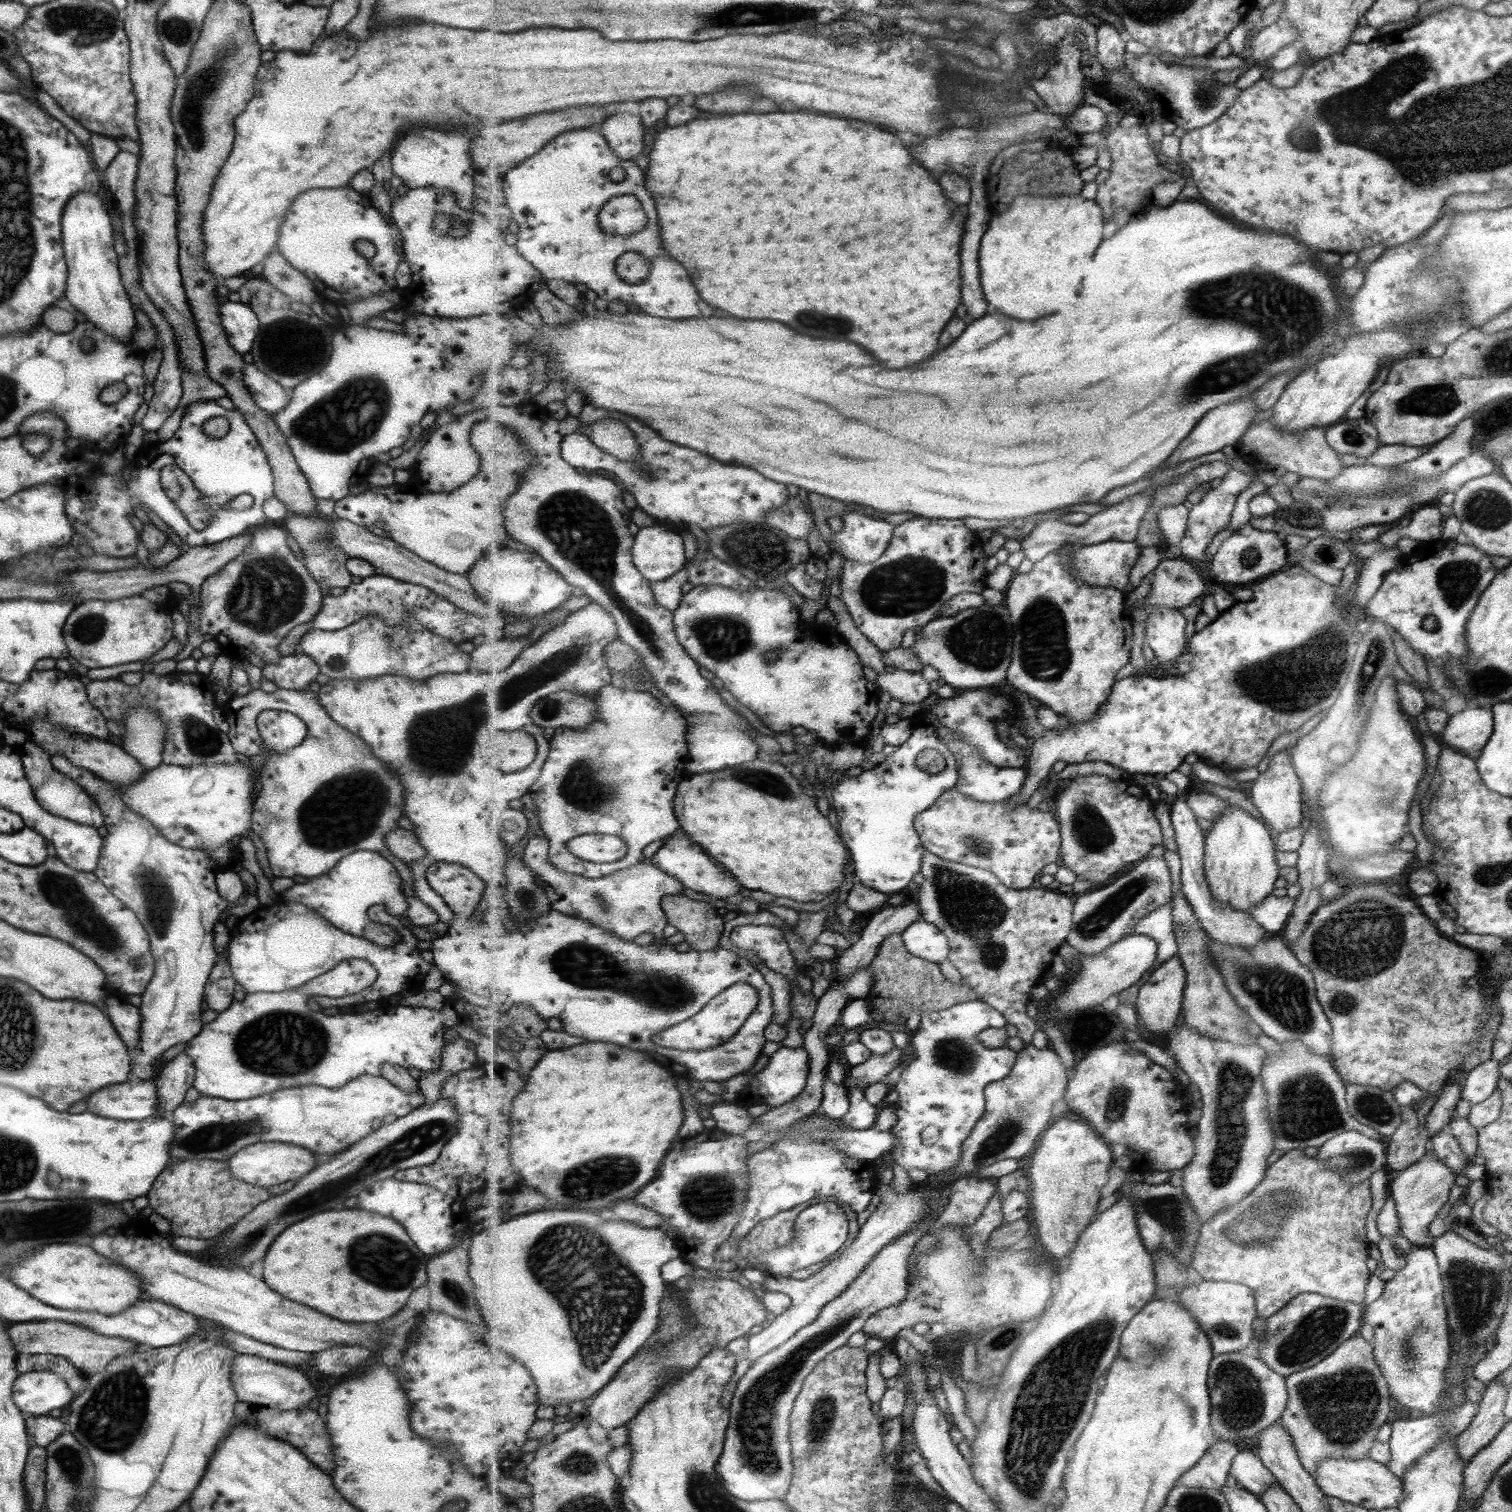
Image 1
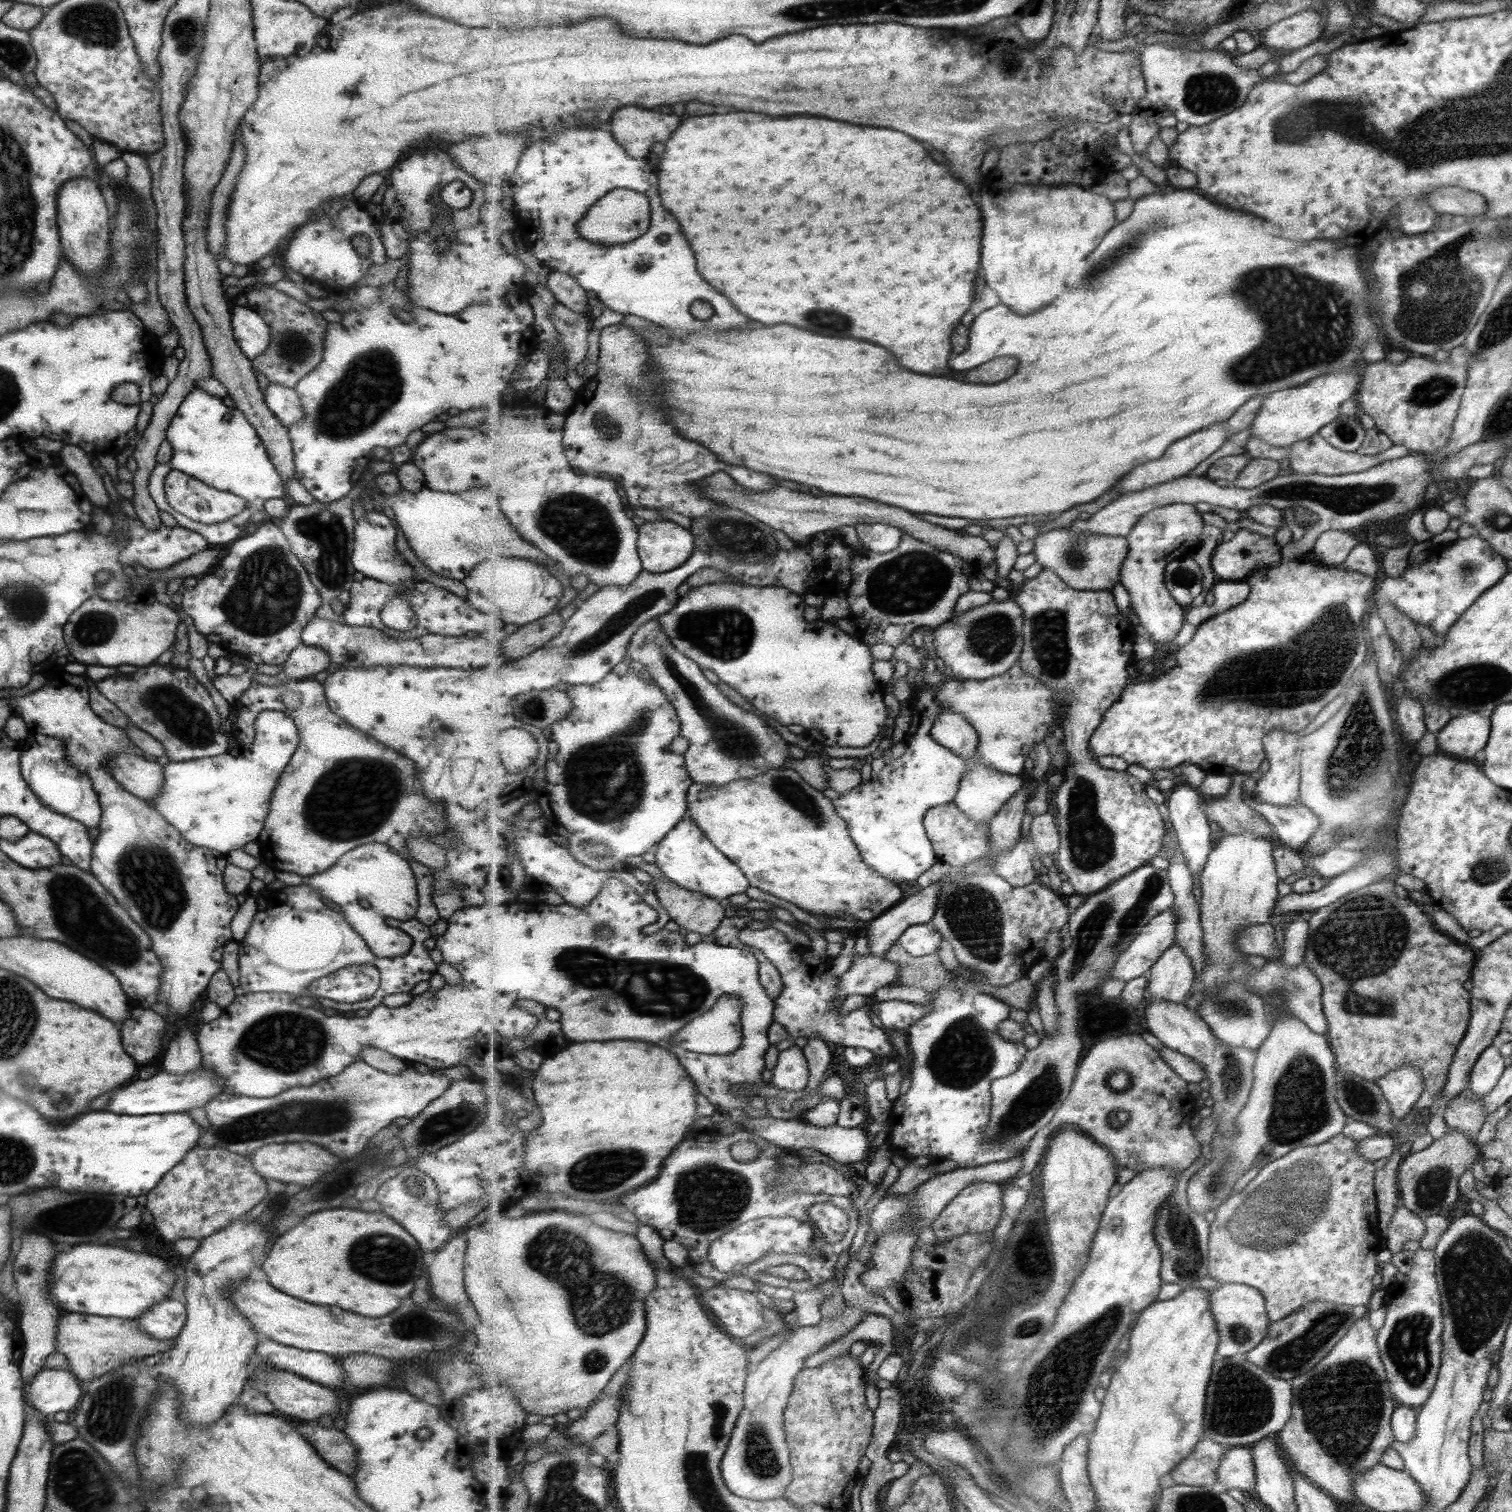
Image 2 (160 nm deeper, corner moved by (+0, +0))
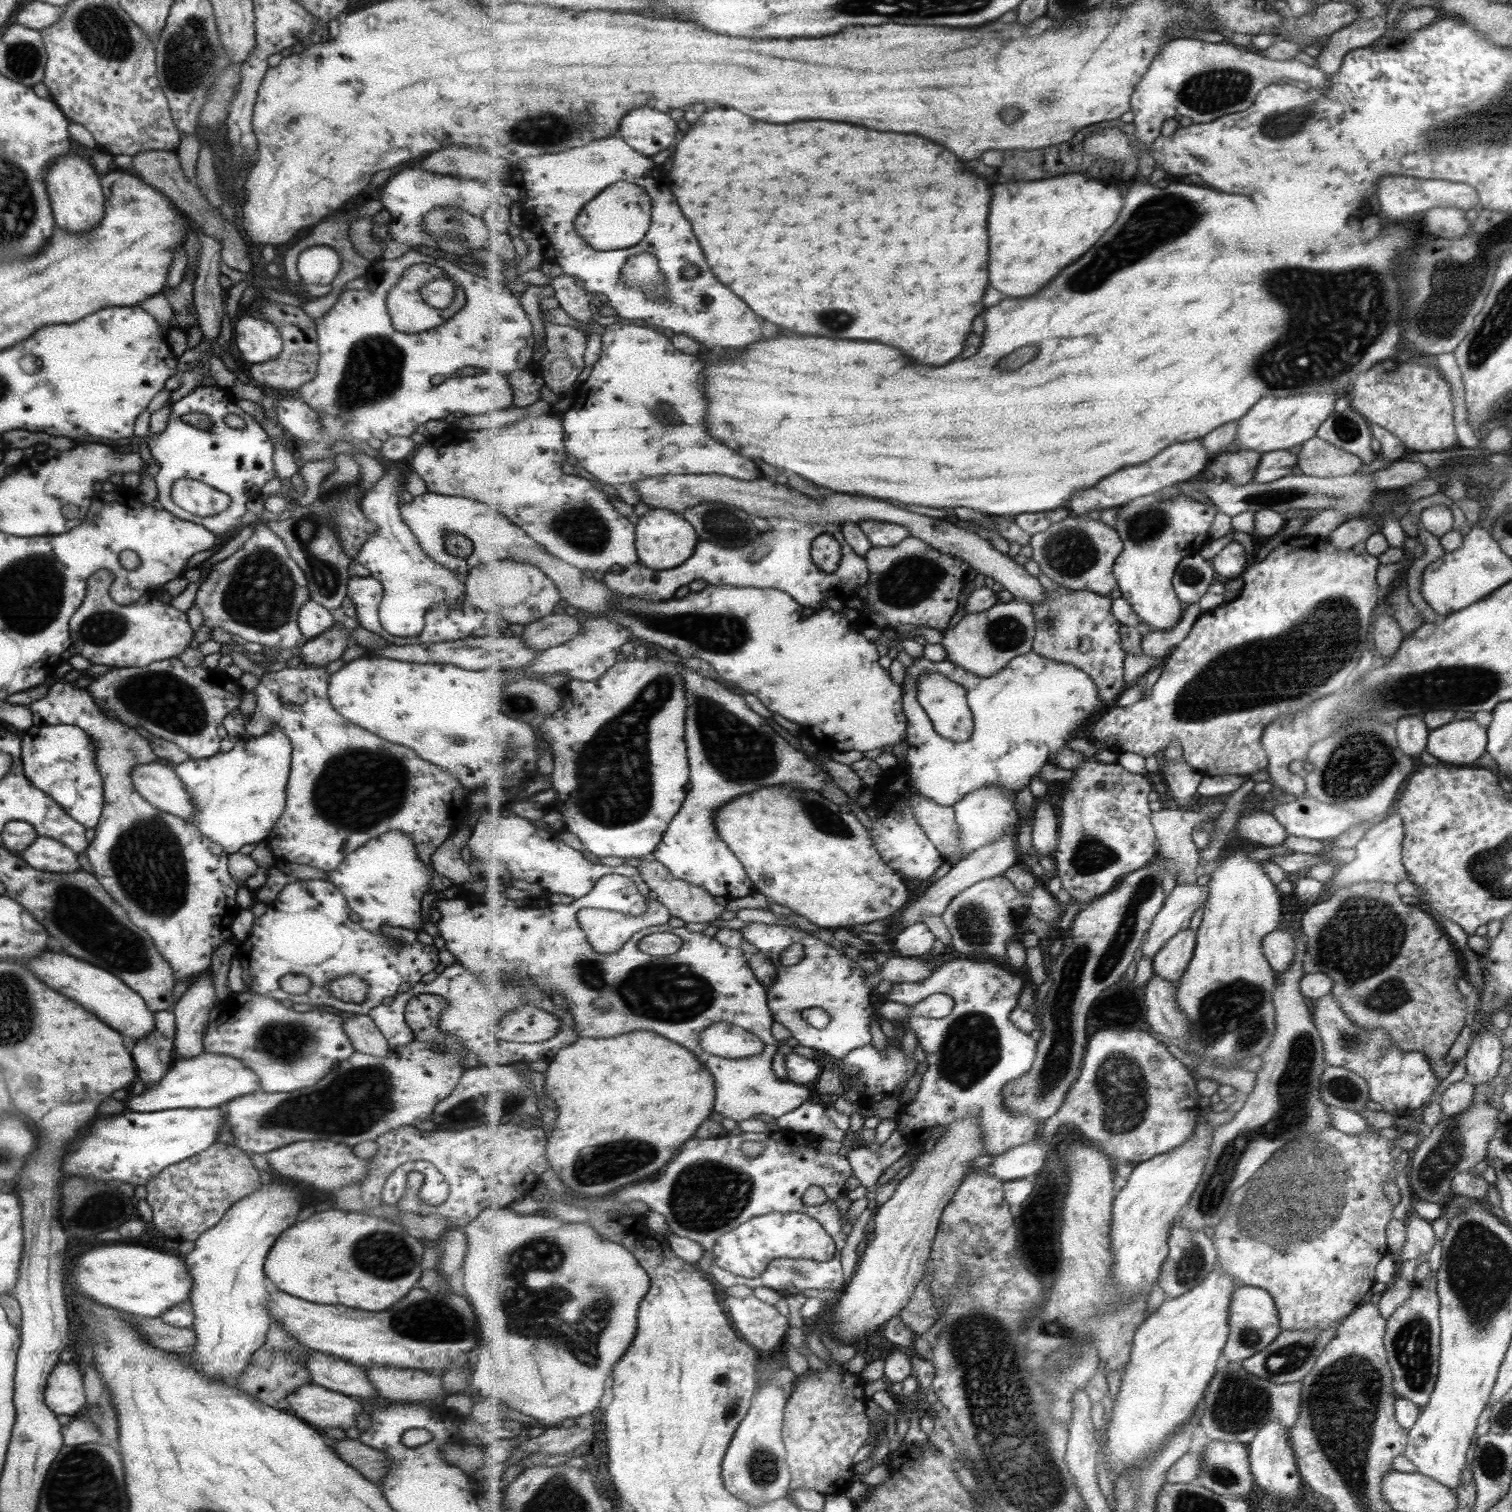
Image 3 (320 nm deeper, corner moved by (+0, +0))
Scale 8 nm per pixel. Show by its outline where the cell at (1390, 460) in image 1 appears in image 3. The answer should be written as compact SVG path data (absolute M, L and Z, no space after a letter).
M1317 437L1305 441L1296 454L1296 465L1302 474L1319 478L1353 474L1361 463L1357 455Z

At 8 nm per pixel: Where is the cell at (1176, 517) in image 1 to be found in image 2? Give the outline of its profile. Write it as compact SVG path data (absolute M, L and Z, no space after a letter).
M1185 503L1162 506L1144 514L1126 537L1130 552L1122 564L1122 580L1131 594L1134 613L1159 646L1171 646L1186 623L1187 609L1180 605L1166 585L1166 568L1175 560L1191 557L1199 548L1205 528L1202 507Z

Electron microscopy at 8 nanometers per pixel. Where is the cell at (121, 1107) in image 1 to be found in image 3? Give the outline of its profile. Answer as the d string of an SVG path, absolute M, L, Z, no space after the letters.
M201 1052L188 1059L174 1060L163 1080L149 1086L147 1092L135 1096L129 1102L129 1110L135 1112L156 1112L181 1108L209 1109L219 1107L231 1099L255 1093L260 1084L256 1074L240 1060L224 1054Z

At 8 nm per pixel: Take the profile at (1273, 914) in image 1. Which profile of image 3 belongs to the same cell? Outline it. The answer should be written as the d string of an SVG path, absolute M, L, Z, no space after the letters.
M1397 813L1391 814L1364 833L1364 836L1354 846L1355 858L1349 863L1341 866L1335 875L1332 875L1329 882L1325 885L1325 893L1322 894L1319 902L1331 898L1337 888L1349 886L1361 881L1379 881L1393 883L1397 886L1403 880L1408 880L1405 867L1401 864L1401 843L1403 838L1403 825Z

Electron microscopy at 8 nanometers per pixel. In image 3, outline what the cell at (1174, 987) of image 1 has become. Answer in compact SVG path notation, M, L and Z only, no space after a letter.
M1189 928L1167 941L1154 958L1156 974L1178 985L1193 960L1197 941L1196 932Z

